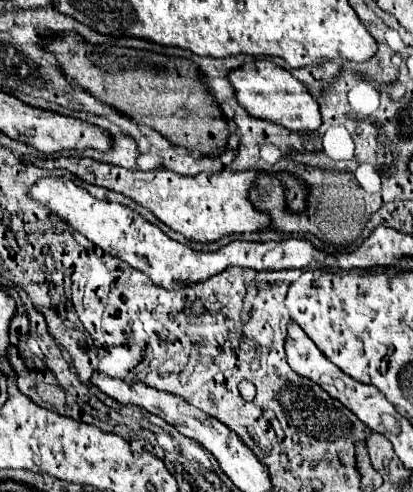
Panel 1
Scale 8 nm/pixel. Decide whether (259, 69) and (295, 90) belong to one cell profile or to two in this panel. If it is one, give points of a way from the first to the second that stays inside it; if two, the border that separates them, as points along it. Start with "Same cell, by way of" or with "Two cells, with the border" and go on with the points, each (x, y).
Same cell, by way of (278, 78)

